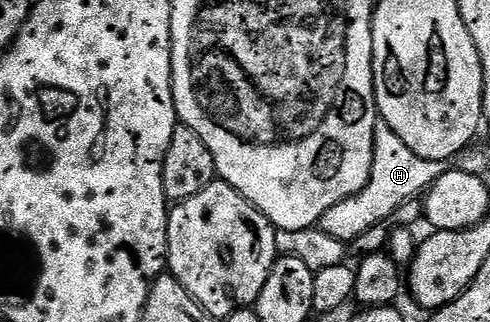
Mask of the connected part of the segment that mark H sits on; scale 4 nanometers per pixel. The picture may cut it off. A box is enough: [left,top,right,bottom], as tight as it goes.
[323,123,447,242]

